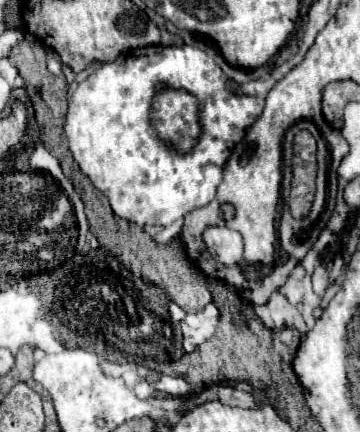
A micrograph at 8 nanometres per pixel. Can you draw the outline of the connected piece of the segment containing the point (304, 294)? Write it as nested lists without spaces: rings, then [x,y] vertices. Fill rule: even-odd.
[[[292,273],[290,279],[288,279],[288,283],[280,289],[280,293],[286,295],[288,301],[290,301],[292,305],[296,305],[304,315],[310,315],[312,307],[318,303],[318,297],[316,297],[316,295],[312,293],[312,289],[310,289],[308,273],[304,273],[304,275],[300,275],[300,277],[298,277],[296,273]]]

